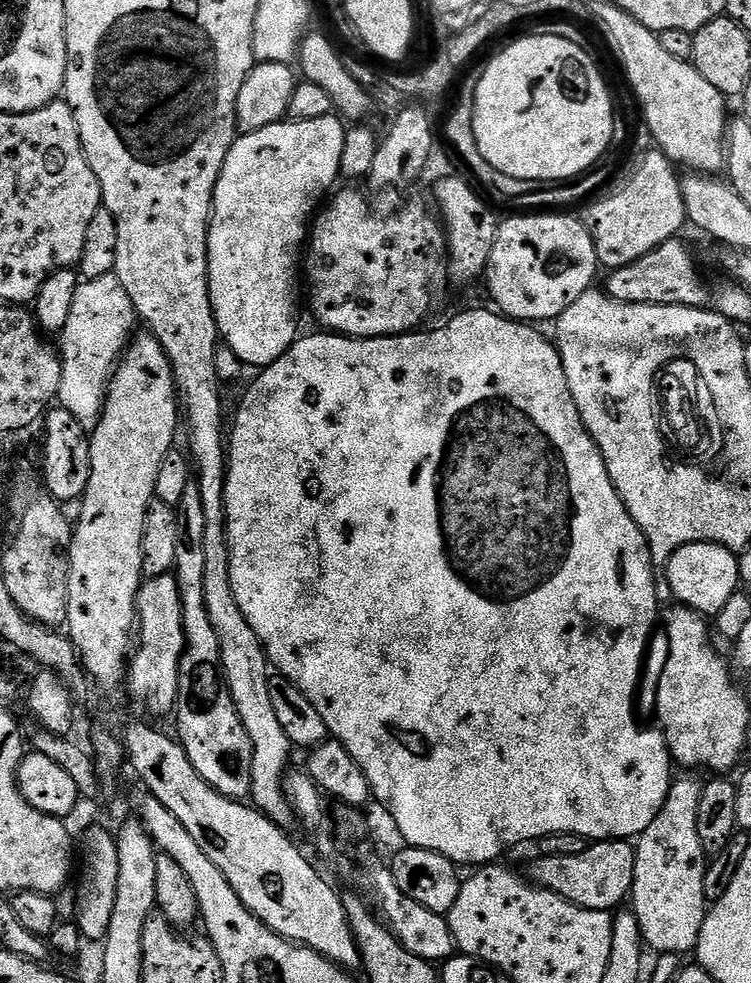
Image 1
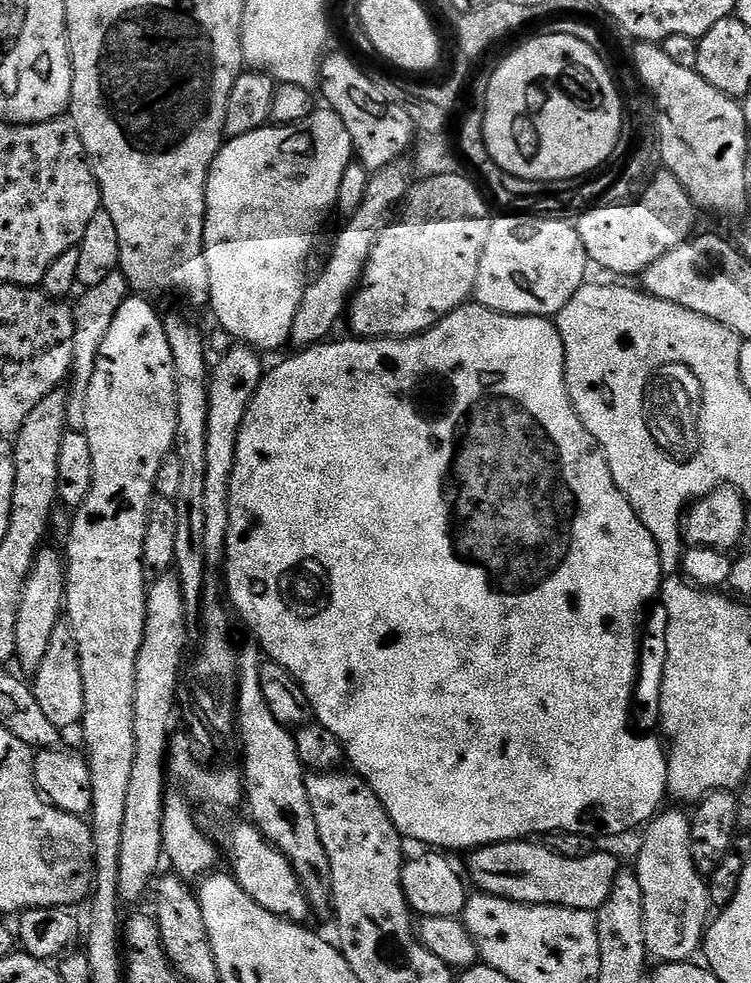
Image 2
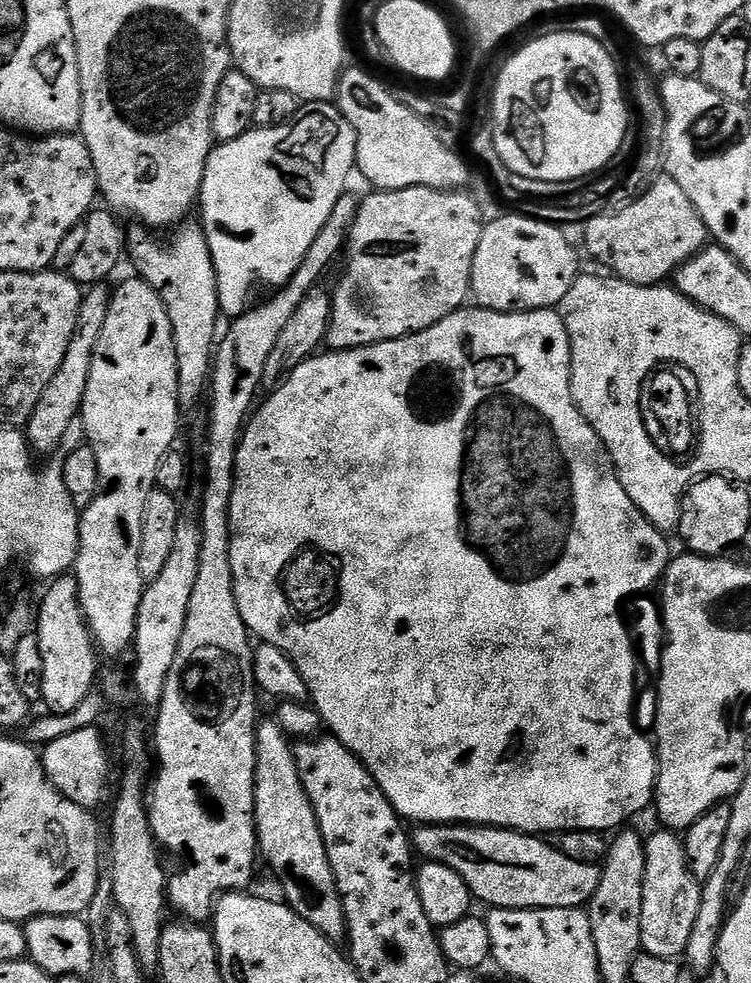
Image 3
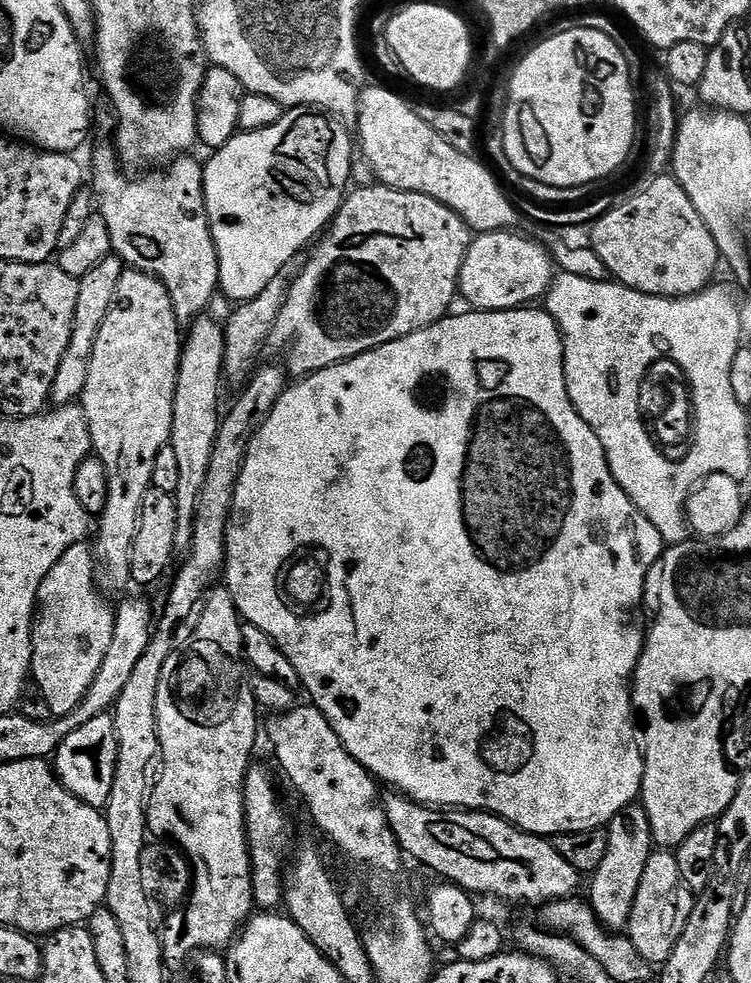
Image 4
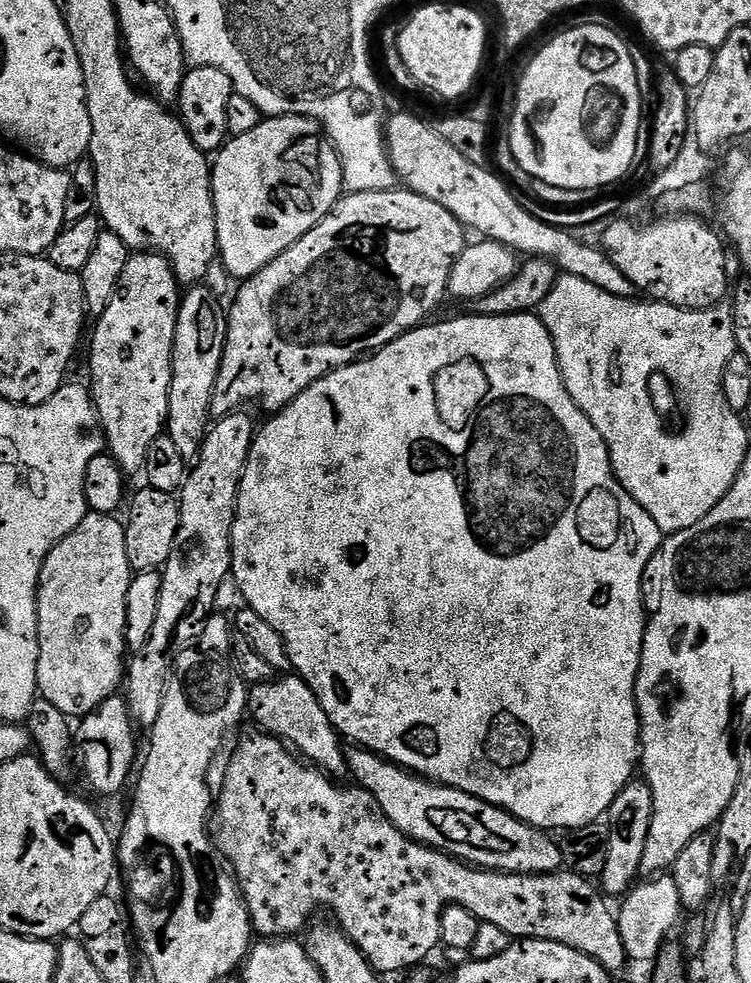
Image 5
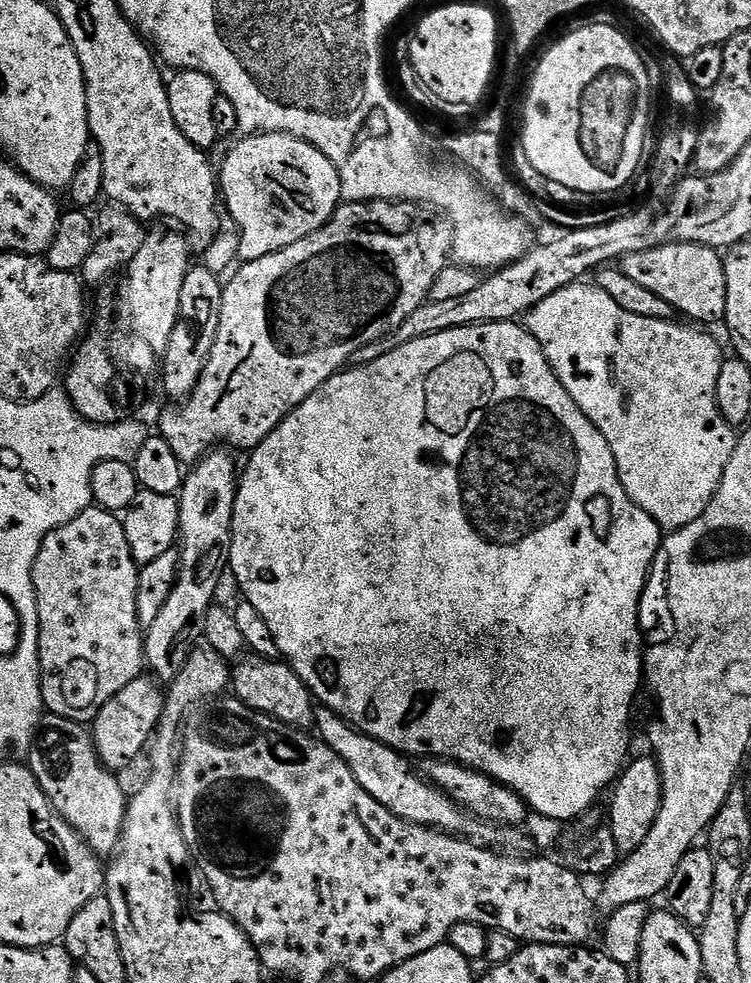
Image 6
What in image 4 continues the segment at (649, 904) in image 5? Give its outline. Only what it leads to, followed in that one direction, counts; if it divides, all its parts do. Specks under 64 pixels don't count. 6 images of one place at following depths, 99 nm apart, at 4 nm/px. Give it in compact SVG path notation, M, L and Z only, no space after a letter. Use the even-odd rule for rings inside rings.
M653 851L642 873L642 882L638 882L638 898L634 898L634 910L630 912L630 922L626 929L628 940L634 942L638 954L642 954L646 962L653 966L663 966L670 958L686 927L693 903L694 894L686 882L682 882L675 851Z

